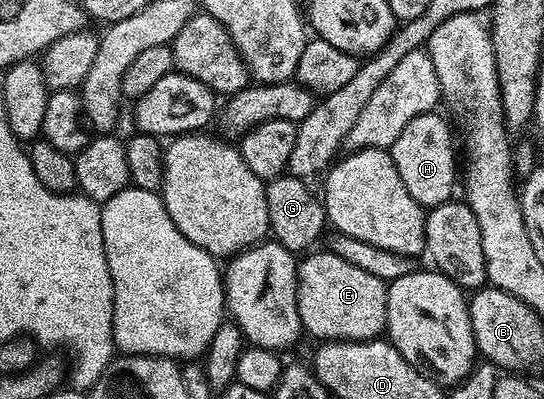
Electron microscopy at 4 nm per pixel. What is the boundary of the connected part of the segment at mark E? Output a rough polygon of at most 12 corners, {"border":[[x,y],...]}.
{"border":[[329,250],[298,260],[302,327],[383,335],[387,281]]}

